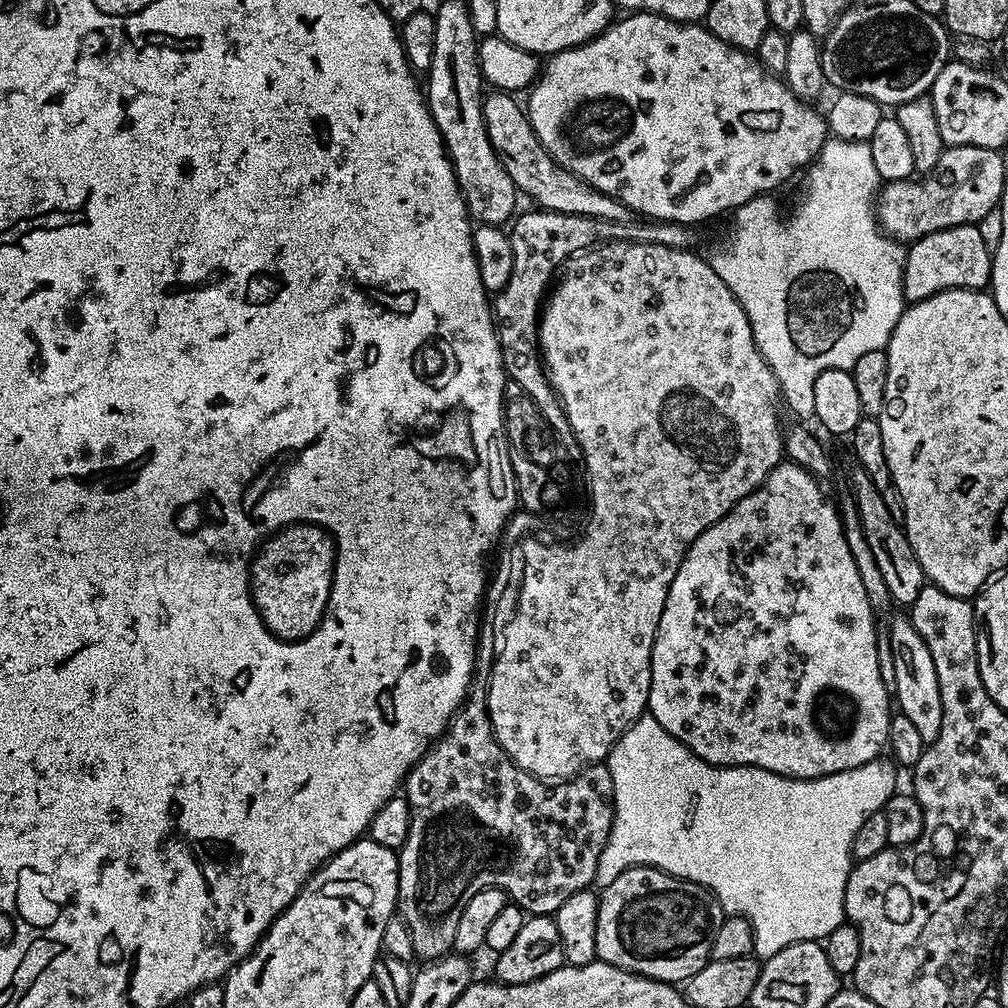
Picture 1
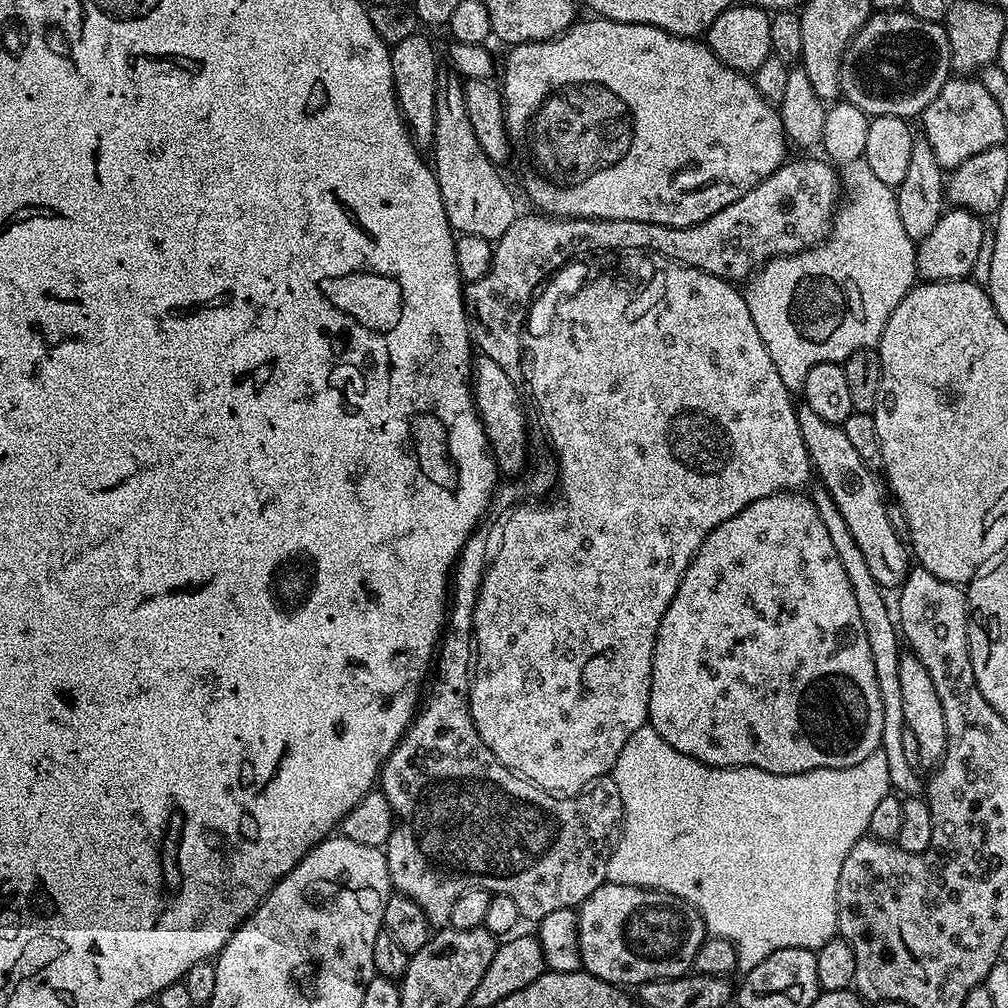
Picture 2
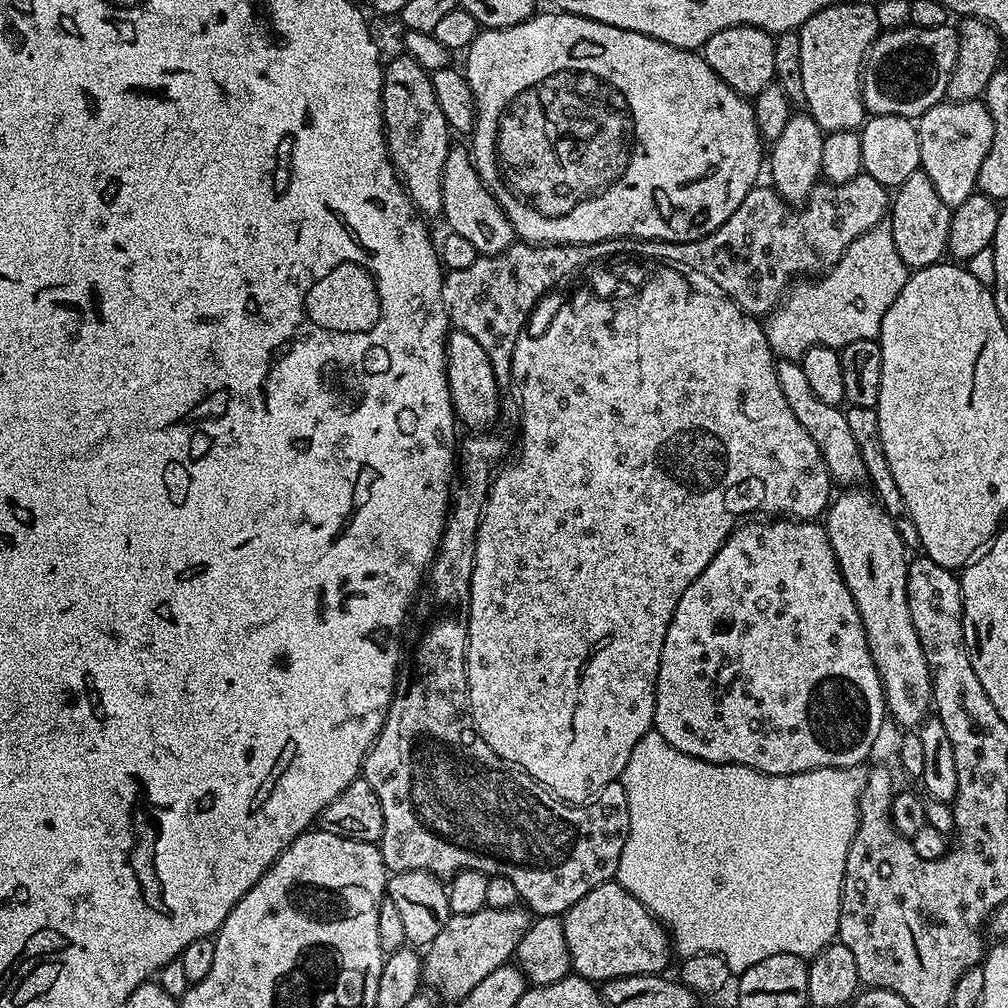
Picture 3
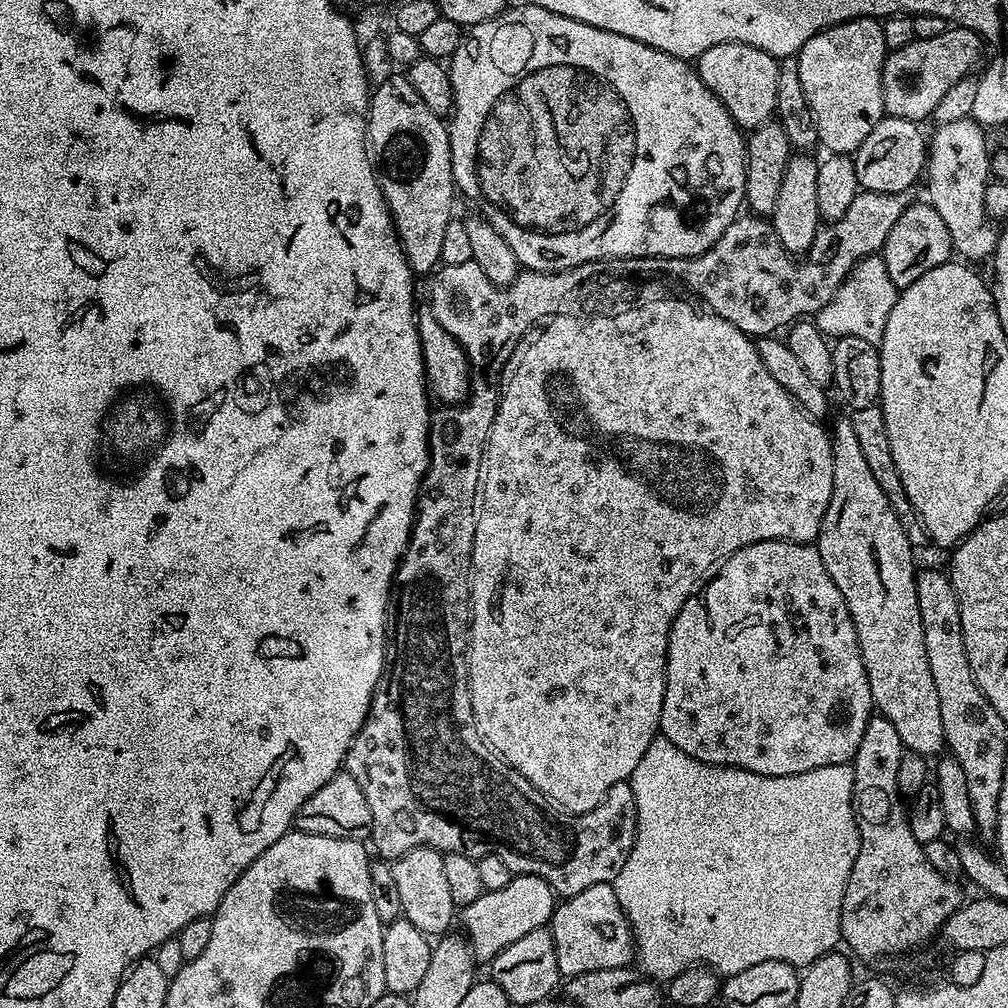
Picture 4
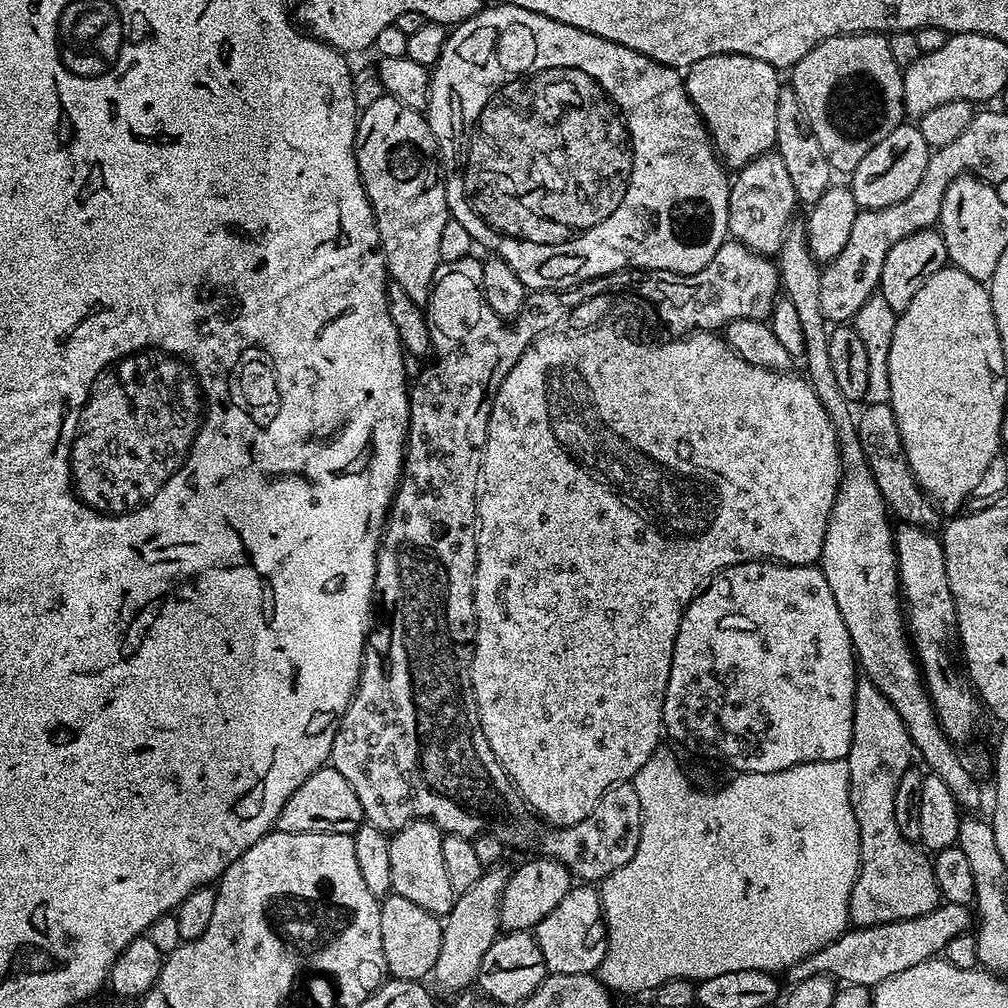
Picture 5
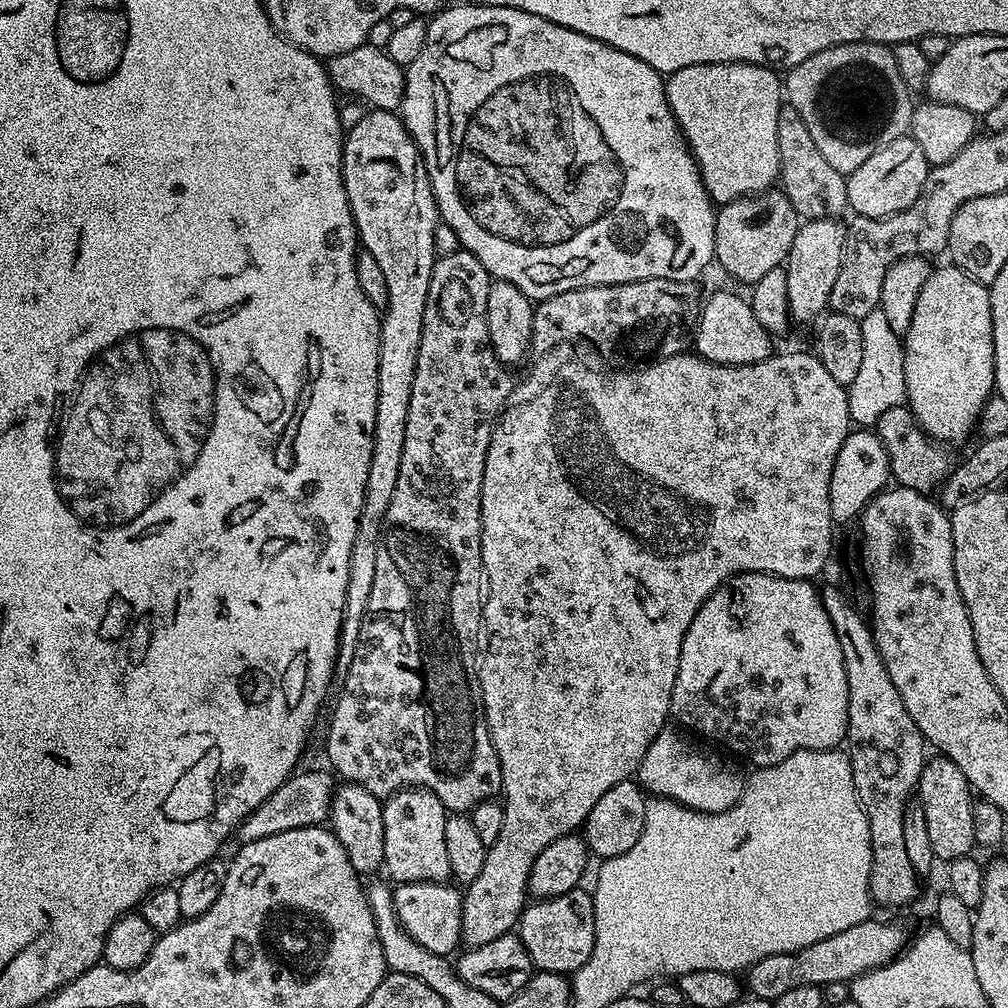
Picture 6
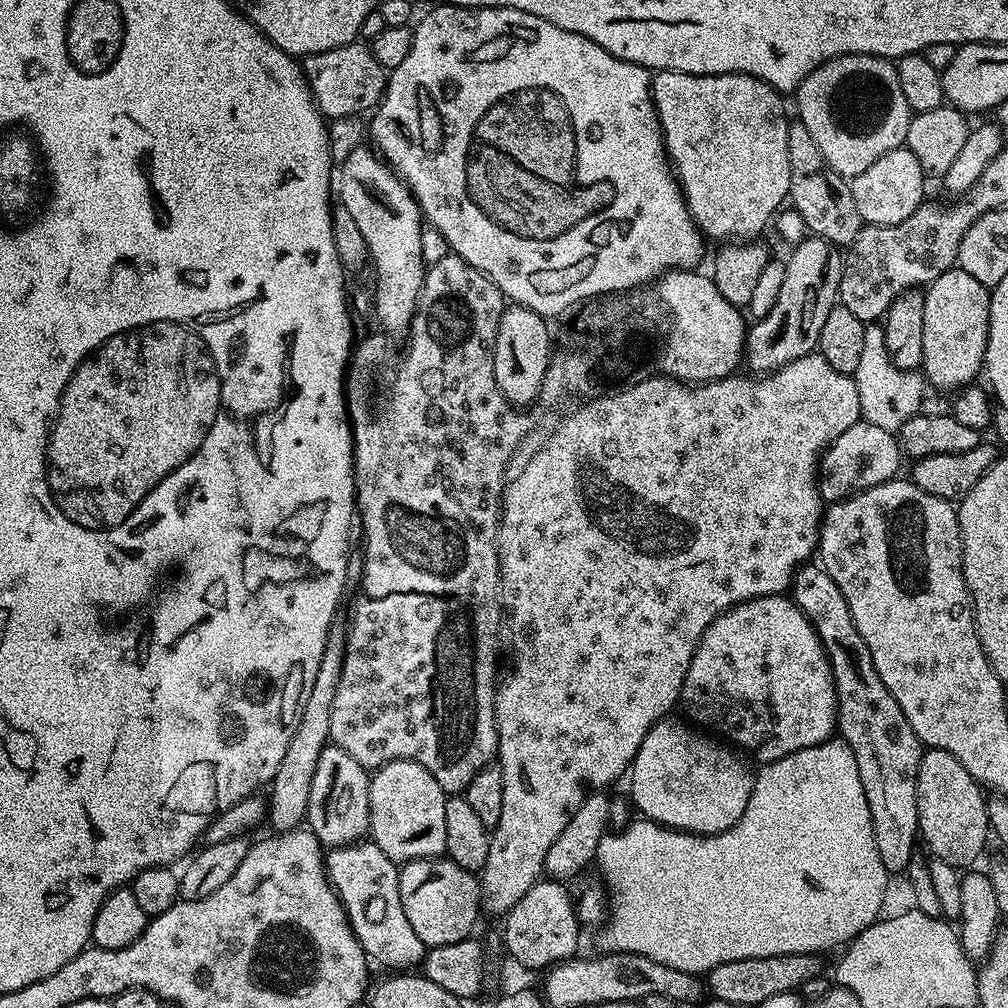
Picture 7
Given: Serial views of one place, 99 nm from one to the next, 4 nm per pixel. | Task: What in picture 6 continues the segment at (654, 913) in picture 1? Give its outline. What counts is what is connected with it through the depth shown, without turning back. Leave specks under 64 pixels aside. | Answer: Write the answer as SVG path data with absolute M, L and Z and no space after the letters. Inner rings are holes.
M576 887L549 900L537 899L518 916L518 934L530 954L533 969L541 972L575 974L584 965L596 945L594 938L594 906L592 892ZM528 908L528 909L527 909Z

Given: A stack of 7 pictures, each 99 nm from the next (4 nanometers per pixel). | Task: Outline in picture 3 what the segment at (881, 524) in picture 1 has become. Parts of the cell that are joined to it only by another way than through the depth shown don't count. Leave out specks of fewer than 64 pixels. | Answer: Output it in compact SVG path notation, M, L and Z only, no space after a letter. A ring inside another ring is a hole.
M776 360L776 377L778 386L782 386L782 394L786 394L786 403L798 422L814 438L814 446L824 455L824 461L828 467L828 474L832 477L832 483L836 486L860 486L868 479L866 466L862 466L862 458L858 454L858 446L854 442L854 434L850 431L850 425L846 423L846 411L840 406L829 406L822 402L810 390L806 379L806 370L802 370L800 360Z

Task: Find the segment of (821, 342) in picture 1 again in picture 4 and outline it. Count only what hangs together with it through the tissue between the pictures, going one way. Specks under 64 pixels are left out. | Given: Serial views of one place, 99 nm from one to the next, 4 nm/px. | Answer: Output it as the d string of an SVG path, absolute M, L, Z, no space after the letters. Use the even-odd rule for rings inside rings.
M877 254L867 256L865 260L859 260L852 268L852 272L842 282L842 286L830 298L826 306L822 306L820 312L815 313L814 319L818 327L824 331L829 338L839 338L841 336L853 336L854 338L866 338L866 342L880 345L886 330L886 318L890 318L890 310L894 310L894 302L898 295L898 289L894 282L890 282L890 273L886 270L886 262L883 255Z

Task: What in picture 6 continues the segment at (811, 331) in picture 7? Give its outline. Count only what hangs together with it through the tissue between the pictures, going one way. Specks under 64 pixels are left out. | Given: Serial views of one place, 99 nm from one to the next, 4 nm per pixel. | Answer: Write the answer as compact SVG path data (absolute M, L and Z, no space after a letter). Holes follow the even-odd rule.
M839 219L804 220L798 234L794 234L794 246L790 246L790 254L786 261L786 292L790 302L790 314L795 323L808 324L819 321L828 308L828 299L834 290L834 282L838 282L838 270L842 270L844 261L844 244L848 240L845 225Z

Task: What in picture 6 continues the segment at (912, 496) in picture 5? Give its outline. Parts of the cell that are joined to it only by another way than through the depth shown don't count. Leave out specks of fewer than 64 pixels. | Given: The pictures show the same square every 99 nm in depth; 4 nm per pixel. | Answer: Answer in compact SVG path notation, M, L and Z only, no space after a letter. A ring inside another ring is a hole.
M904 404L894 406L894 410L886 410L886 414L882 414L882 418L878 418L874 431L886 450L891 479L899 487L909 488L923 494L935 493L944 477L954 467L954 459L952 460L948 454L949 449L943 443L933 440L921 428L911 408Z

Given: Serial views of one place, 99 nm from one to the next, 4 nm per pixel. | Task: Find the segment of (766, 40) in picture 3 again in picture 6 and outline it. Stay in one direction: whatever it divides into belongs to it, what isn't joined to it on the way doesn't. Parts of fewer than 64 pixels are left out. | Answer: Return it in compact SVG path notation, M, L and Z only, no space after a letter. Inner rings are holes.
M762 64L686 66L667 77L664 89L713 205L767 192L777 183L782 80L773 69Z

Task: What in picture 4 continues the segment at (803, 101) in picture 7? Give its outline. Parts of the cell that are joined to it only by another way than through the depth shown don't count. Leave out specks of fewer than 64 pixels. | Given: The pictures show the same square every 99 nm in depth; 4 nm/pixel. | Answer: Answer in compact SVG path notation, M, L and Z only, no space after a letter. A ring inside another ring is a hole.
M871 16L854 18L835 24L832 28L824 28L814 34L810 42L801 46L796 65L802 78L802 90L816 123L816 139L821 145L824 143L828 147L829 153L855 154L862 142L866 142L866 134L870 134L870 130L874 130L874 126L878 126L878 122L884 119L886 113L882 70L889 51L886 42L882 42L881 21Z

